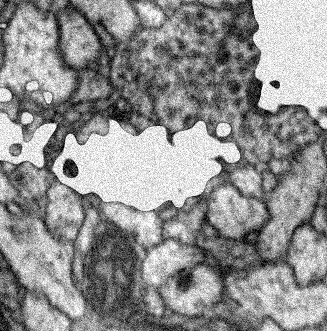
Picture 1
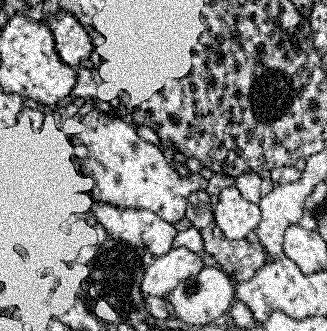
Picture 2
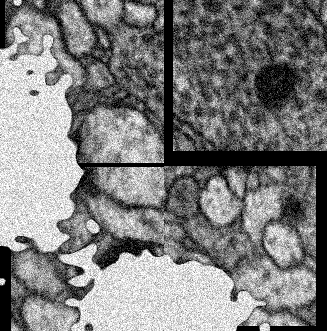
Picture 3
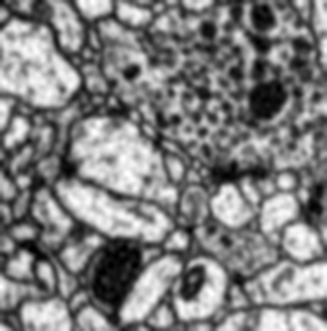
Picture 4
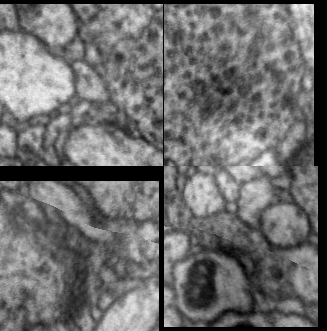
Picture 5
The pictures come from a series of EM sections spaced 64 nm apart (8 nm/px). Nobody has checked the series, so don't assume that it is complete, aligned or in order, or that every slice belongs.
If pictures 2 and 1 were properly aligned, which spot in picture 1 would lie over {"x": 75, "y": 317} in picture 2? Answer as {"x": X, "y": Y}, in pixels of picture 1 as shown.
{"x": 80, "y": 314}

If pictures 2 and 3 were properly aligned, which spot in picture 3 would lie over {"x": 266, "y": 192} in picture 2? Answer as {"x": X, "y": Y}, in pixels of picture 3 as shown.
{"x": 252, "y": 187}

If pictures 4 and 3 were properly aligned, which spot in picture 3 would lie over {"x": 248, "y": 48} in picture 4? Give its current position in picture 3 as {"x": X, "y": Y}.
{"x": 255, "y": 30}

